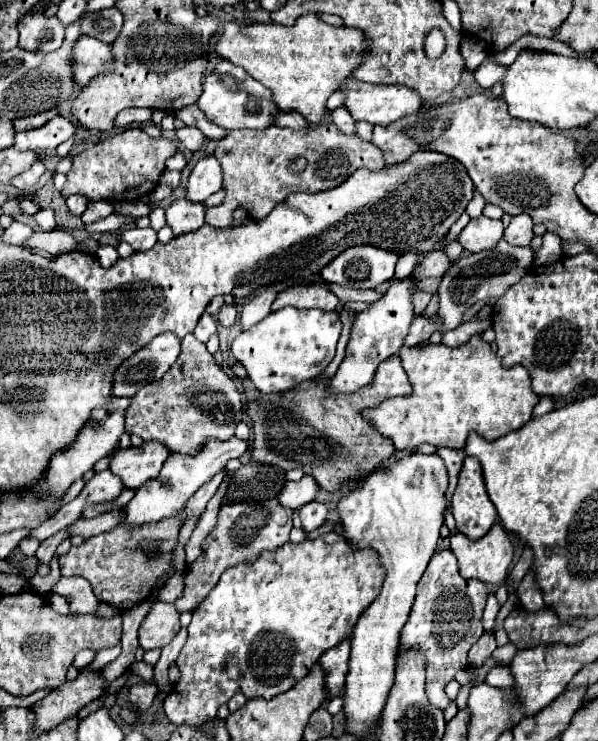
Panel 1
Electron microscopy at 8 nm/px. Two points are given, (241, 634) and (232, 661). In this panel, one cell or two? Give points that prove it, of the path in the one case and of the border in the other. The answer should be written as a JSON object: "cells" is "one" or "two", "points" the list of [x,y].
{"cells":"one","points":[[241,651]]}

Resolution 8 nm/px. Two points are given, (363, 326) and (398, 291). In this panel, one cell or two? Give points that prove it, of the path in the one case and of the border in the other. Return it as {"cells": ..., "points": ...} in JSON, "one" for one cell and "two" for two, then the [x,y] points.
{"cells":"one","points":[[384,307]]}

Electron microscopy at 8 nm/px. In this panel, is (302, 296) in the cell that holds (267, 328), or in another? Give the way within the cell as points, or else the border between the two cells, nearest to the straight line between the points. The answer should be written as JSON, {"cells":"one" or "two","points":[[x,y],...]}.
{"cells":"two","points":[[284,307],[296,307]]}

